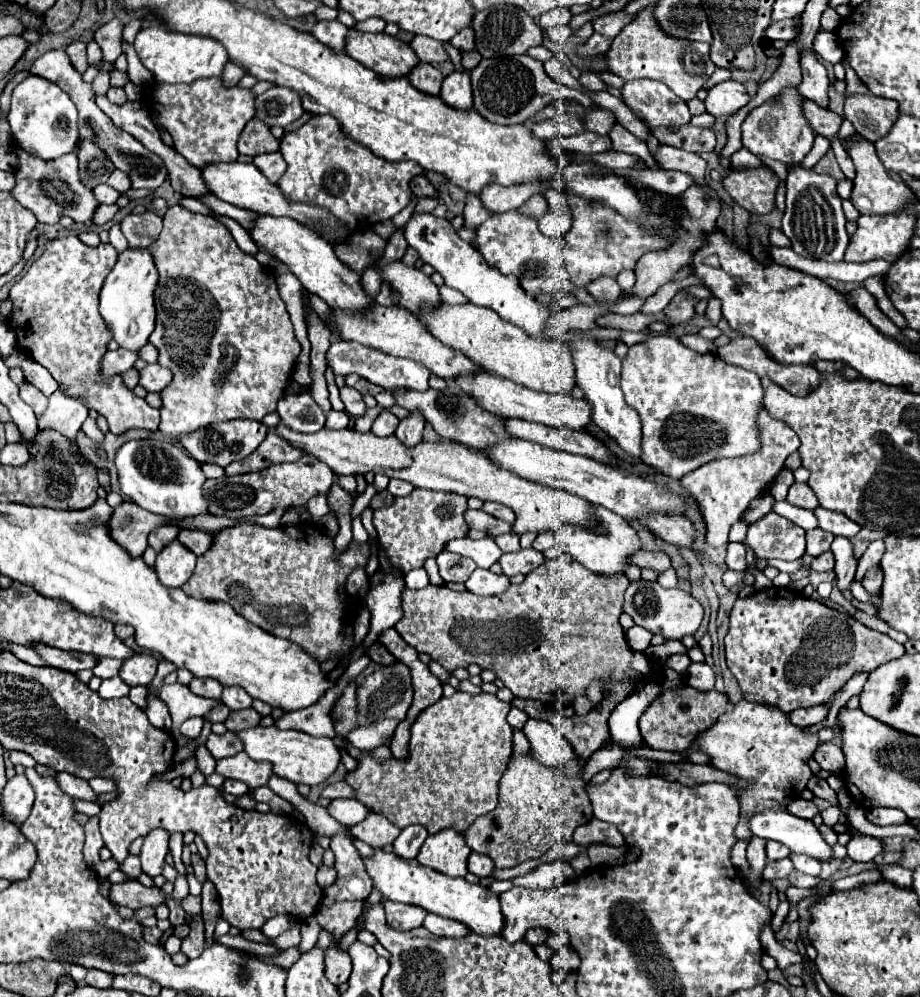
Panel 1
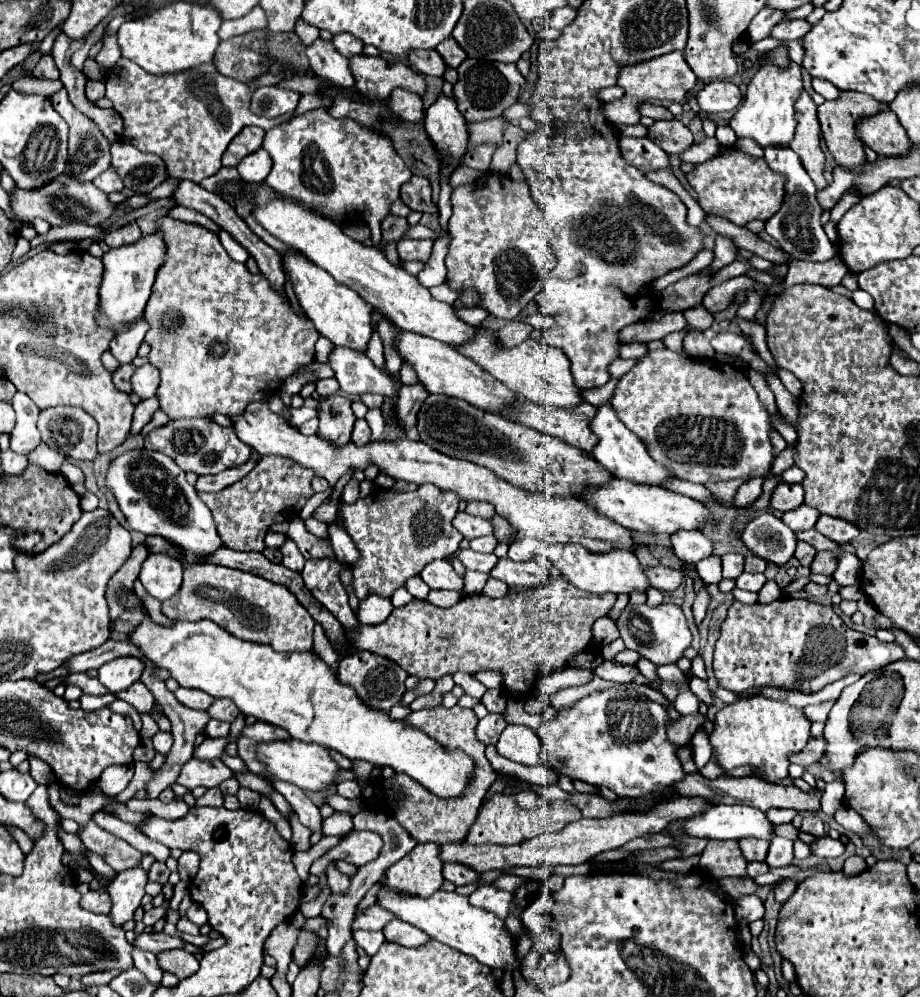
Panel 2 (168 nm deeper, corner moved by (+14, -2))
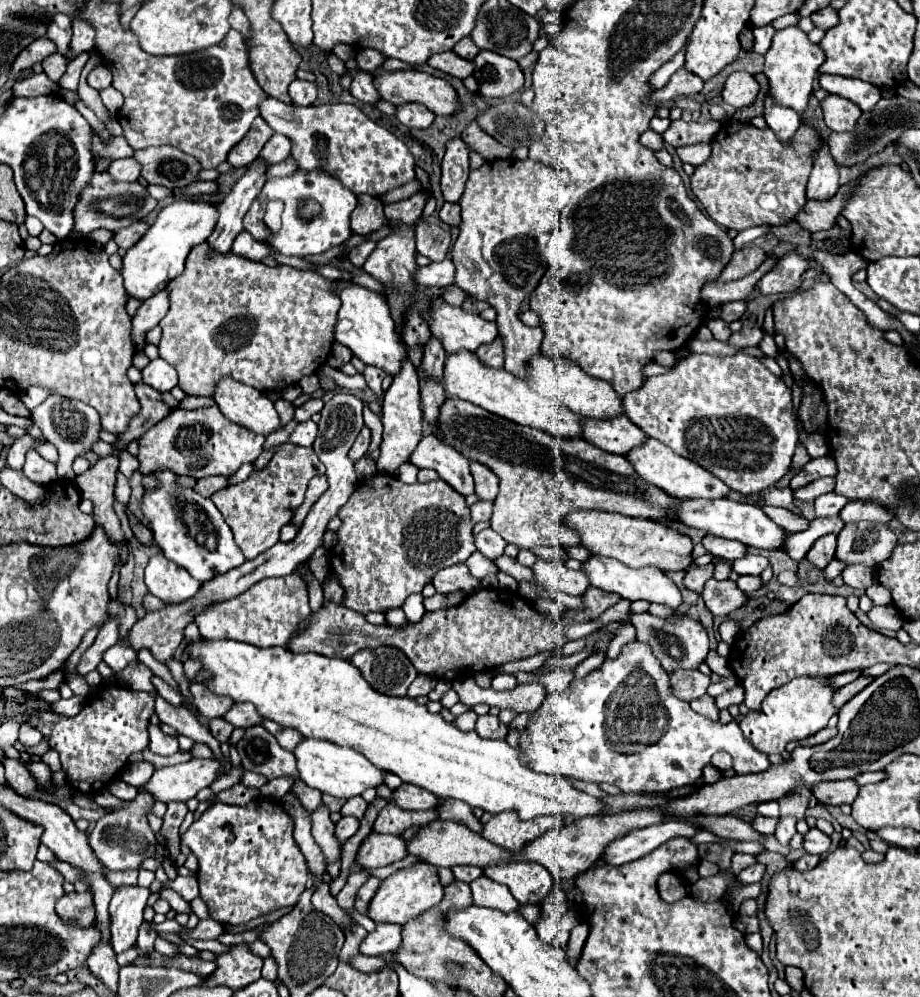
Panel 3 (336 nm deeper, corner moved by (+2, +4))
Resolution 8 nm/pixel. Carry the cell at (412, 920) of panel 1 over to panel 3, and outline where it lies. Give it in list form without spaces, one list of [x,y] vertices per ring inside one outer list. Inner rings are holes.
[[[370,876],[370,878],[358,888],[358,892],[356,892],[356,900],[354,900],[354,906],[356,906],[356,910],[358,910],[360,914],[366,914],[366,908],[368,908],[368,904],[370,904],[372,896],[376,894],[378,886],[380,886],[380,880],[374,878],[374,876]]]

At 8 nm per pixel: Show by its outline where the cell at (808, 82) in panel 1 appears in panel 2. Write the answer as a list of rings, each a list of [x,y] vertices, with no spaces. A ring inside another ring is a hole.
[[[806,90],[800,92],[800,98],[794,104],[796,108],[796,134],[794,140],[790,142],[790,148],[800,156],[802,166],[814,180],[816,188],[826,188],[826,180],[822,176],[824,170],[824,154],[820,150],[820,124],[816,116],[816,104],[808,96]]]

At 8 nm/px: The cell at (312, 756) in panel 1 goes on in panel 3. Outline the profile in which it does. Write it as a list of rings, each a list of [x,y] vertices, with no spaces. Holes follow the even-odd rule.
[[[304,738],[296,750],[294,756],[298,760],[298,772],[300,778],[310,786],[320,790],[322,794],[330,794],[336,798],[354,798],[362,796],[364,790],[368,788],[378,788],[384,784],[384,774],[380,768],[376,768],[370,760],[366,760],[362,754],[356,750],[326,742],[326,740],[314,740],[314,738]]]

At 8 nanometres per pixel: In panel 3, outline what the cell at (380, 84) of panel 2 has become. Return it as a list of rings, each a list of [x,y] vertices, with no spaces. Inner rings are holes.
[[[420,70],[382,72],[374,78],[380,96],[396,106],[416,102],[434,112],[434,116],[454,116],[460,112],[460,100],[450,82]]]

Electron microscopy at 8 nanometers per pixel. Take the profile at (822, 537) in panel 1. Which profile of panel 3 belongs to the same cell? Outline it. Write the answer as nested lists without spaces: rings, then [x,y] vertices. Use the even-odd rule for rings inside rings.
[[[826,534],[814,542],[806,558],[818,568],[826,568],[828,562],[834,560],[834,552],[836,552],[836,534]]]

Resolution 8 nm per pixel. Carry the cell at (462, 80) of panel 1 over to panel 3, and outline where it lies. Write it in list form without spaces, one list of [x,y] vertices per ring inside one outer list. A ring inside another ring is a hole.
[[[460,138],[450,140],[446,146],[446,156],[442,162],[442,178],[440,178],[440,188],[446,202],[458,202],[464,192],[464,184],[470,172],[468,154],[470,150]]]

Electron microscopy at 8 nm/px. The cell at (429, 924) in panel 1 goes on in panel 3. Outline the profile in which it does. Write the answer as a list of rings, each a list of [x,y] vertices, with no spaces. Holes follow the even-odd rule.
[[[378,924],[374,932],[368,932],[366,938],[362,940],[360,954],[366,956],[380,956],[384,952],[394,952],[398,950],[402,936],[400,936],[402,926],[398,924]]]

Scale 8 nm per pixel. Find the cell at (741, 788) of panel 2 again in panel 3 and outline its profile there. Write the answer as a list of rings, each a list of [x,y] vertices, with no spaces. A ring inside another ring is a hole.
[[[840,780],[840,782],[822,782],[812,792],[820,804],[840,806],[840,804],[852,804],[858,796],[858,788],[860,786],[856,780],[846,780],[846,782]]]

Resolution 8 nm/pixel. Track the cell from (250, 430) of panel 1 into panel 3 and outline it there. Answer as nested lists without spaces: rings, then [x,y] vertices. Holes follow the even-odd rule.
[[[216,406],[196,410],[176,408],[138,440],[140,472],[154,474],[158,470],[174,470],[178,476],[192,476],[196,480],[206,476],[232,476],[242,464],[254,462],[260,456],[264,440],[262,434],[254,434],[226,420]]]

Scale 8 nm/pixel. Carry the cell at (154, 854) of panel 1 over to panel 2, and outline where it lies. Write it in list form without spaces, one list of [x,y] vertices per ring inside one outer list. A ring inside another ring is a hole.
[[[142,866],[128,868],[118,874],[118,878],[108,886],[108,894],[112,898],[112,922],[122,926],[126,920],[134,916],[134,910],[140,906],[144,896],[144,886],[148,882],[148,872]]]

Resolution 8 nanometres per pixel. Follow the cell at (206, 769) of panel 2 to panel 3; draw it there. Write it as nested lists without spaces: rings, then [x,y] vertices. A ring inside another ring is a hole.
[[[194,758],[186,764],[176,766],[162,766],[156,768],[152,778],[138,790],[148,792],[156,802],[186,802],[216,780],[218,768],[218,760],[202,758]]]

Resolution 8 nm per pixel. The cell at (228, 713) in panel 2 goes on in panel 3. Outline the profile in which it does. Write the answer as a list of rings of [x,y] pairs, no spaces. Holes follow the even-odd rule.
[[[234,704],[230,712],[224,716],[224,720],[228,720],[236,728],[252,728],[252,726],[262,724],[264,718],[250,704]]]

